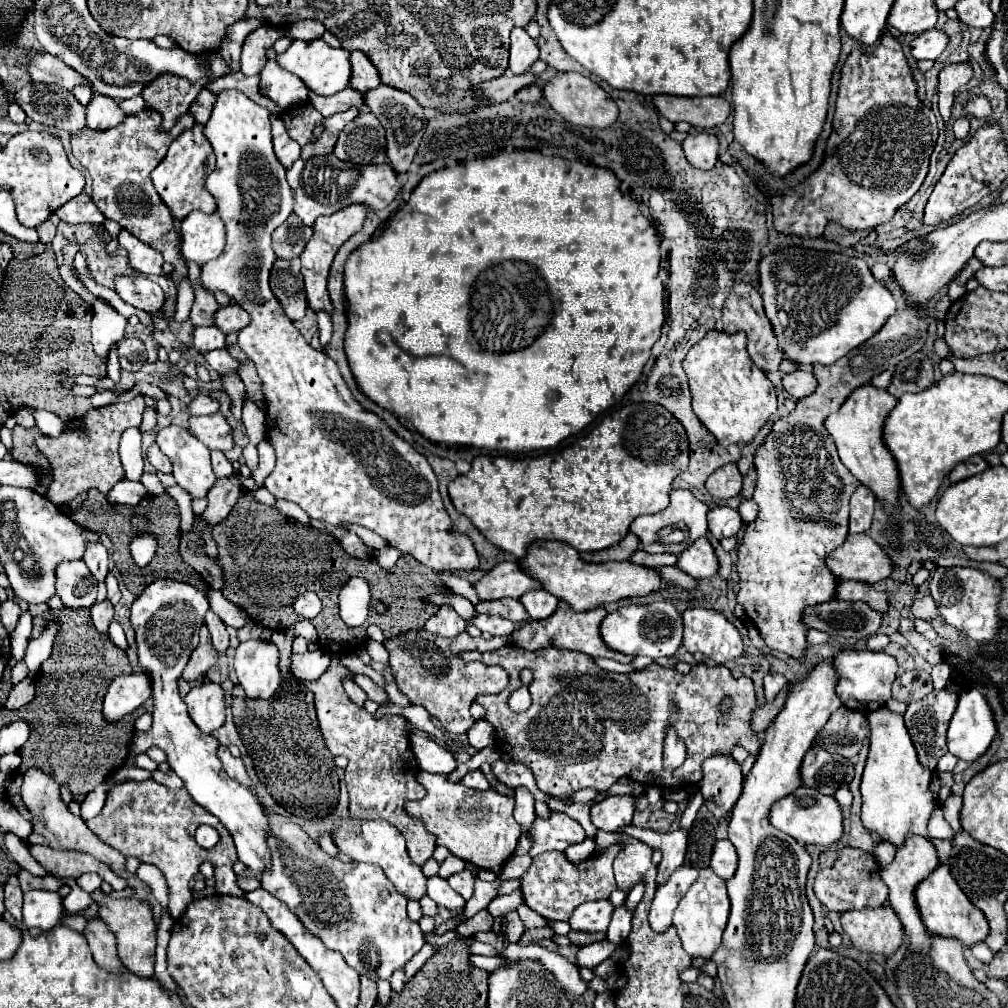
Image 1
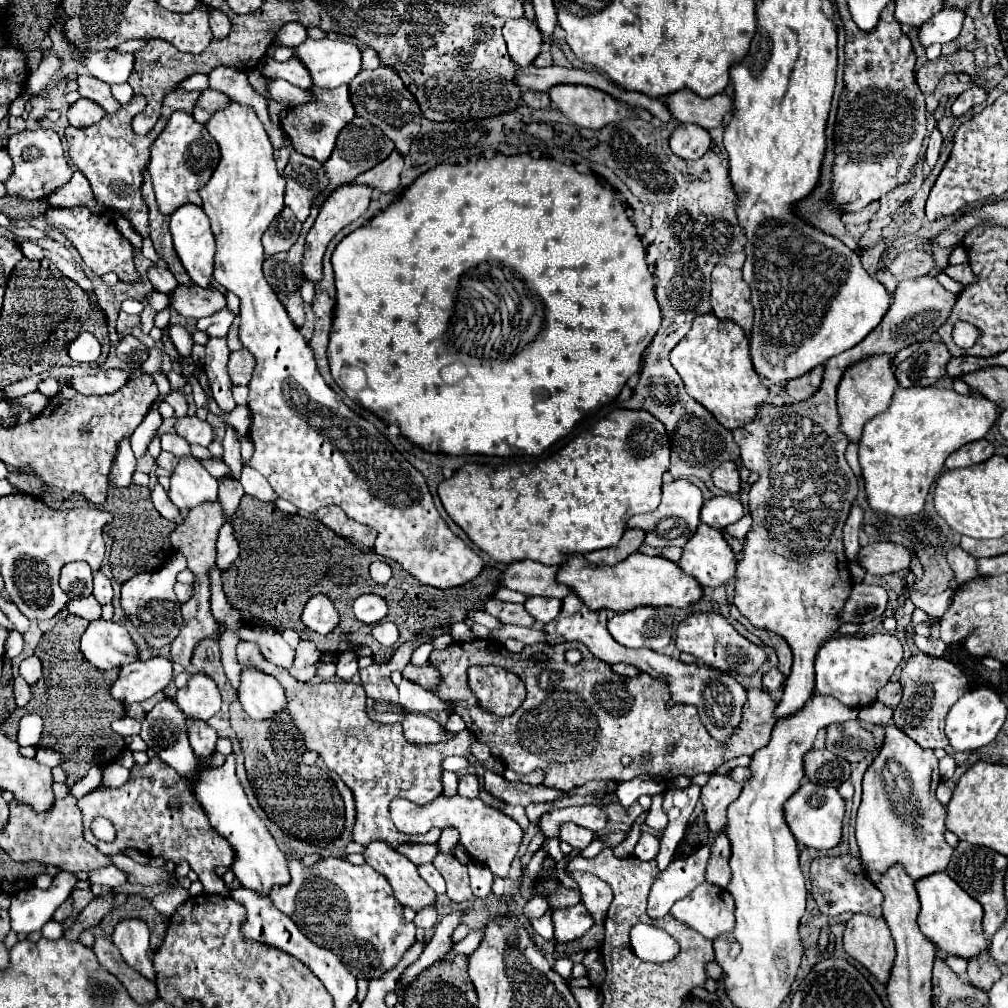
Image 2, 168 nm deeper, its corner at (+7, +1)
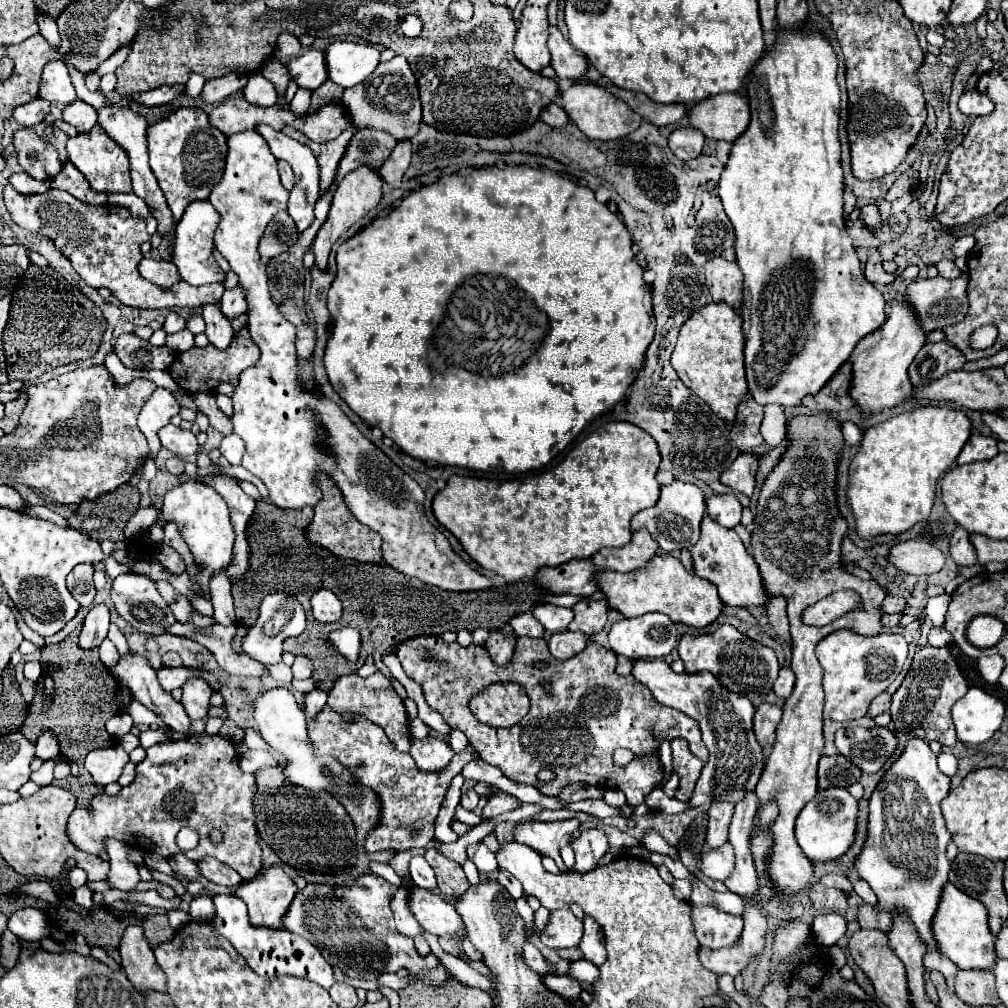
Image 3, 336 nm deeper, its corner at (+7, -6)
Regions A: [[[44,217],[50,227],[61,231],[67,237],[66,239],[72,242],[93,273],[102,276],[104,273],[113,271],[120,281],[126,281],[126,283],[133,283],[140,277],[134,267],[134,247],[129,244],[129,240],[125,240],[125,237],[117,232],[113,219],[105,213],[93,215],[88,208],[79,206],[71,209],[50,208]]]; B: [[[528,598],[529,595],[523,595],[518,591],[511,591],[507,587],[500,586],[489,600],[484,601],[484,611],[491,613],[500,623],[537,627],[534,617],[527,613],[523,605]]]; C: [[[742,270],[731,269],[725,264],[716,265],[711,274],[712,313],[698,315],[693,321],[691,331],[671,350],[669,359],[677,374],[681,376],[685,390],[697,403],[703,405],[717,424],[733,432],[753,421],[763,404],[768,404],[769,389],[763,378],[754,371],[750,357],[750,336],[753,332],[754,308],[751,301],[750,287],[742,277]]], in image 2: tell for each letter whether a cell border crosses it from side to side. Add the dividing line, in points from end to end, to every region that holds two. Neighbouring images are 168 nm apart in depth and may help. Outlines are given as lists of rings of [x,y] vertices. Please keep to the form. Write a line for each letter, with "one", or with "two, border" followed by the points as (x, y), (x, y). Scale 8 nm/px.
A: one
B: two, border (490, 598), (507, 602), (520, 602), (522, 604)
C: two, border (712, 311), (719, 318), (732, 320), (749, 338)

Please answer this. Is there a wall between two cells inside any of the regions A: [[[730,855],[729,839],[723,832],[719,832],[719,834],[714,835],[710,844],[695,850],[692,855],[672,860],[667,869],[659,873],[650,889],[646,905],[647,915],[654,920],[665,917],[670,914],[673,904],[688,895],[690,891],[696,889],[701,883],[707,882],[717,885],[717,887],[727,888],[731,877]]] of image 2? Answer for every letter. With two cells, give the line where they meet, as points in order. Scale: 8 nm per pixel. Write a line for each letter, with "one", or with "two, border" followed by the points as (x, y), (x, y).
A: two, border (710, 844), (704, 873), (706, 881)

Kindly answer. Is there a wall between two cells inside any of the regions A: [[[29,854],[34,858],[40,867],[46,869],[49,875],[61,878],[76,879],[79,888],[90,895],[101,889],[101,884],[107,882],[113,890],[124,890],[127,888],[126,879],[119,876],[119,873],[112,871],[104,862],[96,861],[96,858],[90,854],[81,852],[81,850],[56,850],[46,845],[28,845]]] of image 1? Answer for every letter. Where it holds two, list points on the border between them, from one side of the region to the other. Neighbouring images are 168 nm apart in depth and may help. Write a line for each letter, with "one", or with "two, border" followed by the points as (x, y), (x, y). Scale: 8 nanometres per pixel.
A: two, border (77, 879), (82, 873), (93, 871), (103, 881)

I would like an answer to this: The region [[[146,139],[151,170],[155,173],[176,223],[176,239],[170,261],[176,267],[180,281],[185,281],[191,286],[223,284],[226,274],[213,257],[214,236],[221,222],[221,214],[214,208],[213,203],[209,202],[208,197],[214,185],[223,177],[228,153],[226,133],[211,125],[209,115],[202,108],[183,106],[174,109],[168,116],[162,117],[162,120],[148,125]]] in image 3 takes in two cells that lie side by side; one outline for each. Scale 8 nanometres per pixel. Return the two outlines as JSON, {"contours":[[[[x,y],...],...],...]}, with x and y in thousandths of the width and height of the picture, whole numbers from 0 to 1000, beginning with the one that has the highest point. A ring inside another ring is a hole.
{"contours":[[[[175,107],[161,119],[147,124],[145,138],[150,169],[177,221],[189,200],[206,197],[210,187],[221,176],[226,152],[226,136],[212,127],[200,107]]],[[[207,197],[189,200],[184,207],[180,218],[175,221],[175,237],[169,259],[176,267],[179,279],[189,284],[223,280],[223,270],[211,255],[212,234],[219,220],[219,212]]]]}

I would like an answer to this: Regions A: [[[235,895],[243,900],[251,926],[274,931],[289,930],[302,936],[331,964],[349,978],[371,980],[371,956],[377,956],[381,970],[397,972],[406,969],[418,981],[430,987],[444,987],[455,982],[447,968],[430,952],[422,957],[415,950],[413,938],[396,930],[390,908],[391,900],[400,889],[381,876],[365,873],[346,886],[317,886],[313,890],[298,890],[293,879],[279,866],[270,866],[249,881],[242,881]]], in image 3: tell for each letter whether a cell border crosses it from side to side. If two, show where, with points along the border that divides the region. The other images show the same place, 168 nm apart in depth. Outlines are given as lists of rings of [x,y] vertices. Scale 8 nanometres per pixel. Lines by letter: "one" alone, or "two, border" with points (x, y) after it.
A: two, border (298, 890), (294, 894), (287, 913), (283, 917), (284, 928)

